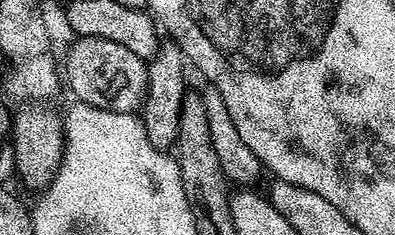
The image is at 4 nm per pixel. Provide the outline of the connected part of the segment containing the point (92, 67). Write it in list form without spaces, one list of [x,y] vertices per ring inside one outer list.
[[[80,37],[75,42],[68,56],[64,61],[62,59],[62,75],[67,90],[69,87],[79,102],[98,109],[110,109],[114,113],[135,112],[148,94],[147,62],[130,53],[130,49],[102,37]]]

